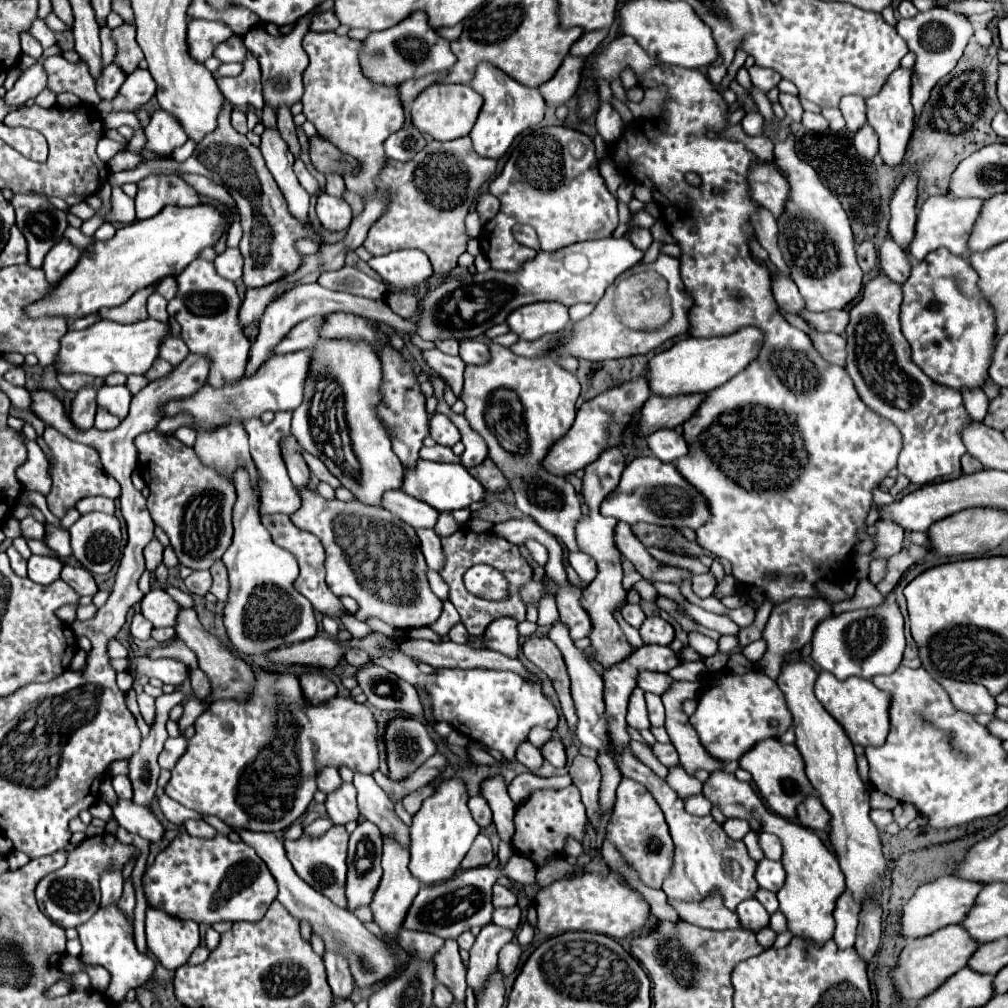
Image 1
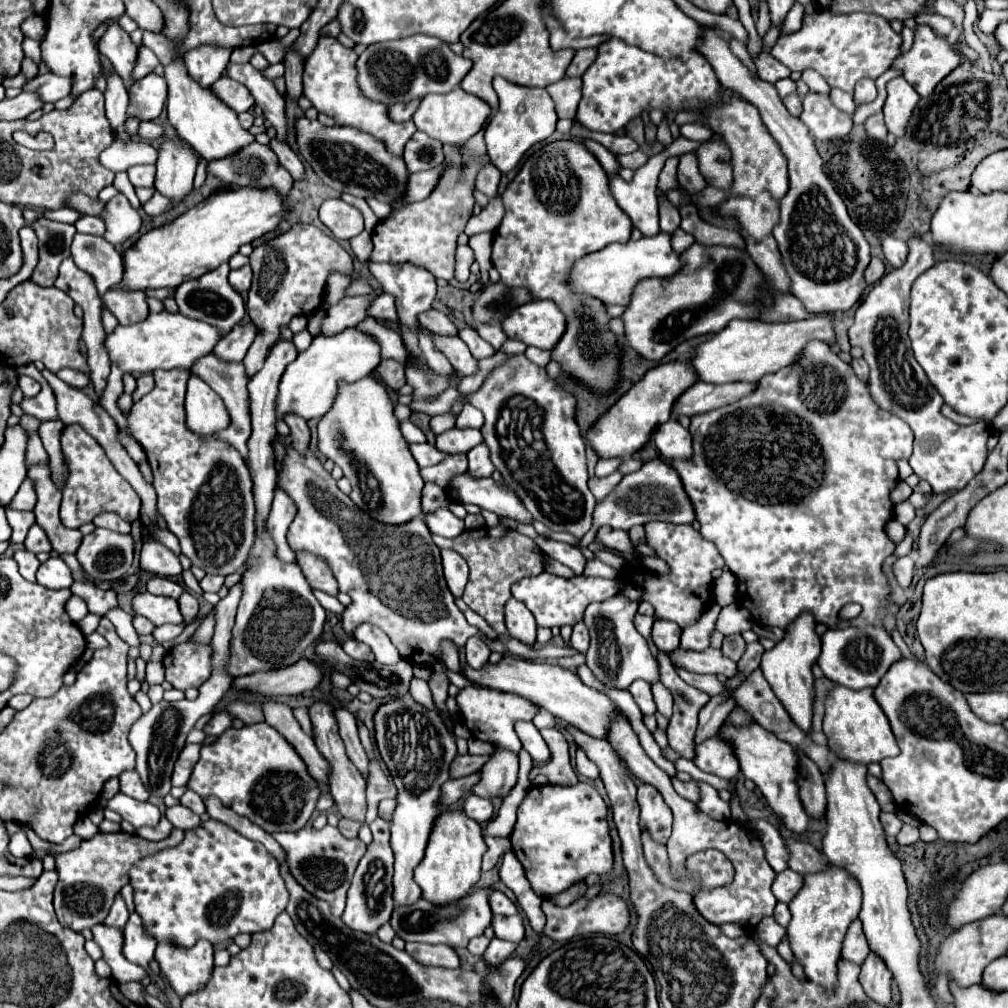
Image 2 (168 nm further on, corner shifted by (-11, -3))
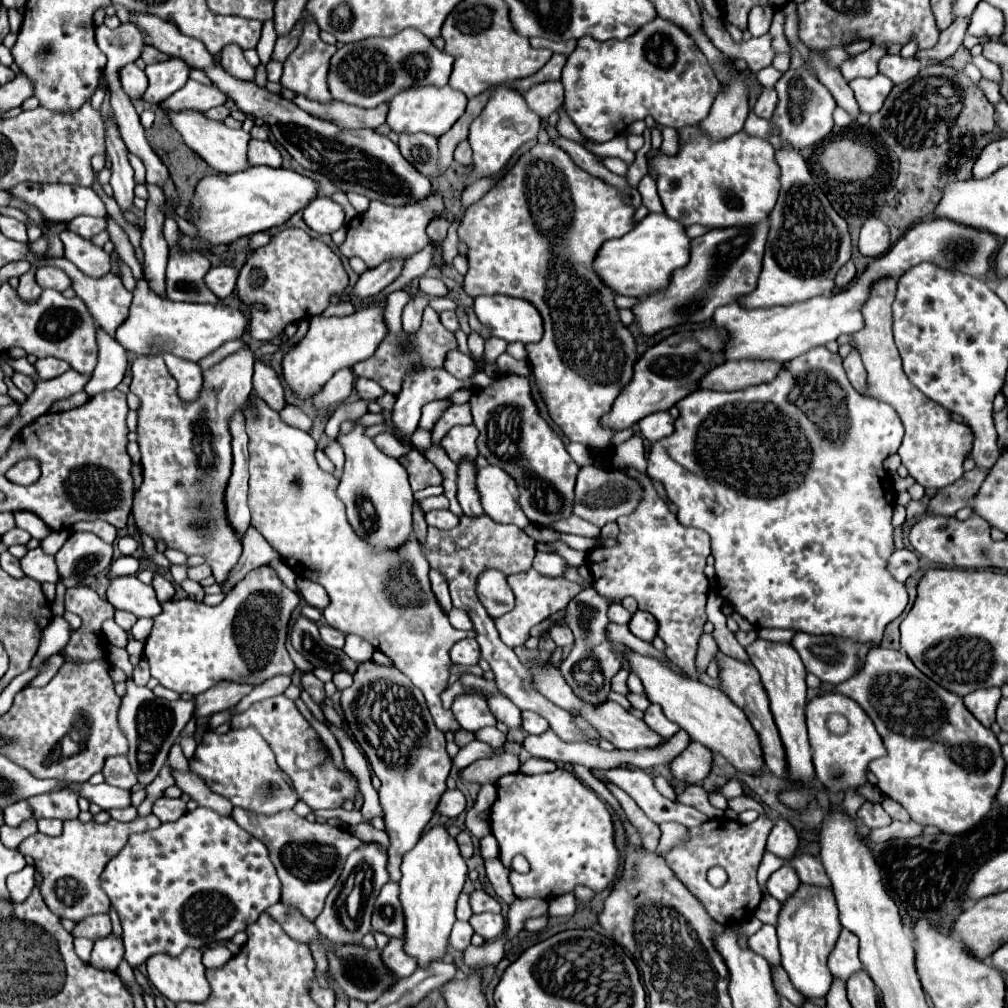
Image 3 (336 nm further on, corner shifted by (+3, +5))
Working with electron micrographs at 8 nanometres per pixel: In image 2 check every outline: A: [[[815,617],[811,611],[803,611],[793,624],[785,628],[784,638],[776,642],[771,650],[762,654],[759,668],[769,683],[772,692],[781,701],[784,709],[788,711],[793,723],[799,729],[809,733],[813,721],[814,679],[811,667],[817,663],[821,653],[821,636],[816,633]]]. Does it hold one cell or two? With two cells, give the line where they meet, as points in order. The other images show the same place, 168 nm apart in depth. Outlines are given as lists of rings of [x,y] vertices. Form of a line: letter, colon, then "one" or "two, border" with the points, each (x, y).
A: one

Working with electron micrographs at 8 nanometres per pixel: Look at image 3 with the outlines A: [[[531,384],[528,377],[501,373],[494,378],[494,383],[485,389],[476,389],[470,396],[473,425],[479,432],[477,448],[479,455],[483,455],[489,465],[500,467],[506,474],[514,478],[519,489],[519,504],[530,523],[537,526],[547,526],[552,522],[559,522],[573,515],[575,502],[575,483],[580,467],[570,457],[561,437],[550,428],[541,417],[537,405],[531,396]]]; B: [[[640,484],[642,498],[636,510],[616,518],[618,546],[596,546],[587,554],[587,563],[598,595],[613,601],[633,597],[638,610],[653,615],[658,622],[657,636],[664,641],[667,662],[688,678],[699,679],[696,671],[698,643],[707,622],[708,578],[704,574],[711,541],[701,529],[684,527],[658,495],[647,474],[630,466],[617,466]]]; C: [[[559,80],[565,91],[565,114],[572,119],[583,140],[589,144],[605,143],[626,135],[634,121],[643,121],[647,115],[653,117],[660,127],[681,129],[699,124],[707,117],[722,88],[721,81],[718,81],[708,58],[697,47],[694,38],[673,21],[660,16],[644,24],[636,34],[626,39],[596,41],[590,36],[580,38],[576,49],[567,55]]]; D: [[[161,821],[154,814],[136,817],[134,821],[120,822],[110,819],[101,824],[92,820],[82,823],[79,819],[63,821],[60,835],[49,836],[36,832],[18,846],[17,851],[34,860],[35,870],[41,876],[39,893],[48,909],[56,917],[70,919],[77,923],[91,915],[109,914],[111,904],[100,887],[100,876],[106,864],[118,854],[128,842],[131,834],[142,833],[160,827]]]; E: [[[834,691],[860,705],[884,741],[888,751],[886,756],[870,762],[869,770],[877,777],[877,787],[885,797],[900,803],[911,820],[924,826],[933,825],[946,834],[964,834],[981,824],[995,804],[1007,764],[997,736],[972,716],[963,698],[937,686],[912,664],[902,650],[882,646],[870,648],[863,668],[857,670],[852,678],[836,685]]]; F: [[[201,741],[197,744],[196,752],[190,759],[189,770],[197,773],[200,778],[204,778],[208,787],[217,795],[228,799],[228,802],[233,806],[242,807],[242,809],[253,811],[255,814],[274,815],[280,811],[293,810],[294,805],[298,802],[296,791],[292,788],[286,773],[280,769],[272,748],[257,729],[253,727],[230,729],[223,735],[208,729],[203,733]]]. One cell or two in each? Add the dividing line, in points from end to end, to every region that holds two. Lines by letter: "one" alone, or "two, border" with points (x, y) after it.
A: one
B: one
C: one
D: one
E: one
F: one

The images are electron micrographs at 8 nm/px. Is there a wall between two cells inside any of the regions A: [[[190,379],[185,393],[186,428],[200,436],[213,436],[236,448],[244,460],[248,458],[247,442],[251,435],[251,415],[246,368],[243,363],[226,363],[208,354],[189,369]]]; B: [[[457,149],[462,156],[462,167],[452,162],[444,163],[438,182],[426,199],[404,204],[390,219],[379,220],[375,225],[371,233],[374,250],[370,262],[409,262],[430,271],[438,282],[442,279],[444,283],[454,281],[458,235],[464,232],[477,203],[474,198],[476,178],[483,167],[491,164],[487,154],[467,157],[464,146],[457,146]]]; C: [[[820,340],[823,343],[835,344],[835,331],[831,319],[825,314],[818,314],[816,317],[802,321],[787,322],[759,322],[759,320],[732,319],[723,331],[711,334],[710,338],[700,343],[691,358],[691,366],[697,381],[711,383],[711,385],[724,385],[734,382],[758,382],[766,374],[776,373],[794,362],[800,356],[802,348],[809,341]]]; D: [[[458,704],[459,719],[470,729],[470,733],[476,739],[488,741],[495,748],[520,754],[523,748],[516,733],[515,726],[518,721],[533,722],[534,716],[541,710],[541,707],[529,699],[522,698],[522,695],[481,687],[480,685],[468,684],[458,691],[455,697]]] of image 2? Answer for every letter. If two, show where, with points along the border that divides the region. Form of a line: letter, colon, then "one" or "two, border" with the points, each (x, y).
A: two, border (191, 374), (199, 376), (222, 399), (229, 413), (229, 426), (212, 435)
B: one
C: one
D: one

